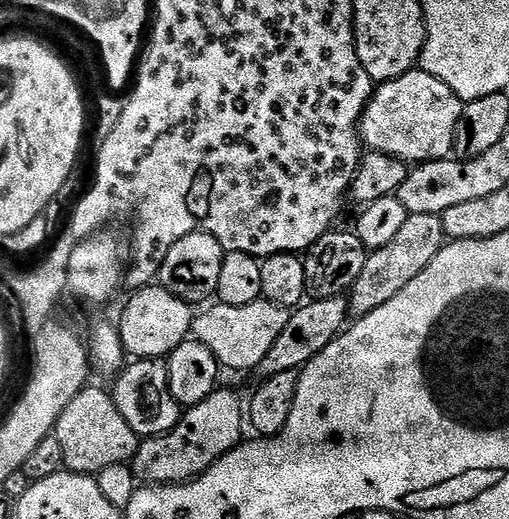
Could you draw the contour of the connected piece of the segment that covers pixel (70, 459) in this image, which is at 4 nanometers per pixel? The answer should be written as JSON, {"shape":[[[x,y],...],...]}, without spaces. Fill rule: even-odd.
{"shape":[[[85,386],[62,410],[54,429],[54,438],[60,443],[64,468],[77,474],[95,474],[106,466],[128,464],[140,447],[141,437],[137,436],[128,420],[119,412],[113,397],[100,388]]]}

